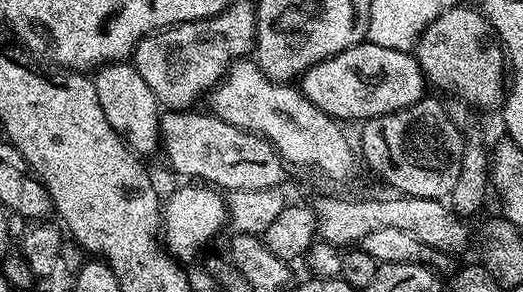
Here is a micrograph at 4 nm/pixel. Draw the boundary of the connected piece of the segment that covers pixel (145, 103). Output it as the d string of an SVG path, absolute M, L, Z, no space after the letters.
M117 61L113 64L102 65L93 76L99 106L110 122L112 129L138 155L144 156L160 147L160 113L161 108L157 99L151 93L151 88L144 81L132 63Z

